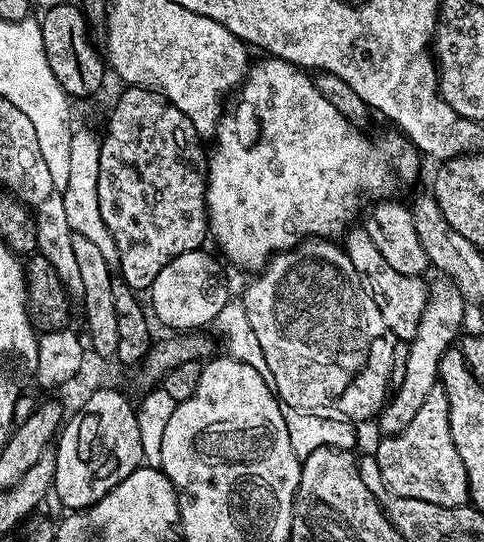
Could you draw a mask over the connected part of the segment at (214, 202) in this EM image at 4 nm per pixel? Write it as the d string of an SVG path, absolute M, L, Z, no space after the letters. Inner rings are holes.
M262 57L247 70L240 88L242 103L258 118L258 140L234 139L234 119L230 113L218 122L218 144L208 155L206 173L206 217L208 231L226 254L227 264L235 263L249 273L257 273L279 251L297 247L303 239L337 240L350 230L358 215L358 199L382 201L394 183L394 171L406 179L418 175L420 155L405 135L393 133L383 139L369 139L357 123L350 123L324 93L309 79L303 68L283 59Z

